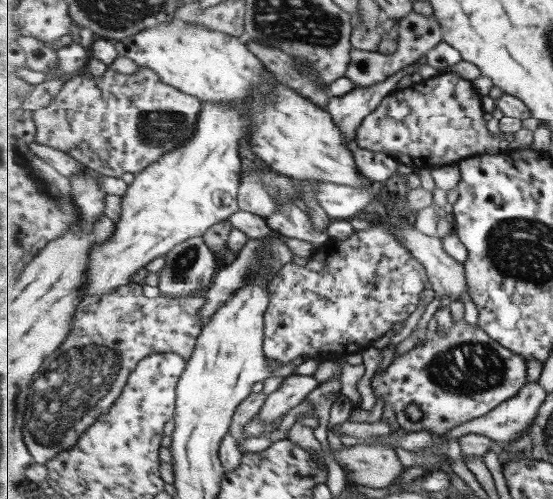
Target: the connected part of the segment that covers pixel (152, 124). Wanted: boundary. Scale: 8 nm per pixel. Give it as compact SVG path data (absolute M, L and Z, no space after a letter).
M107 68L102 76L91 76L85 71L82 76L68 80L46 108L34 112L26 109L20 127L25 128L36 143L67 152L101 175L119 178L126 172L137 175L165 153L184 146L194 136L202 104L197 96L164 84L153 70L143 68L137 74L127 75Z

